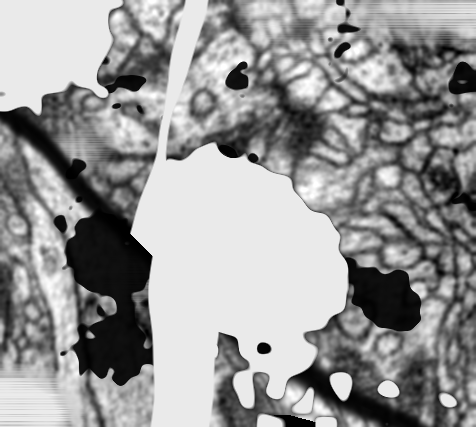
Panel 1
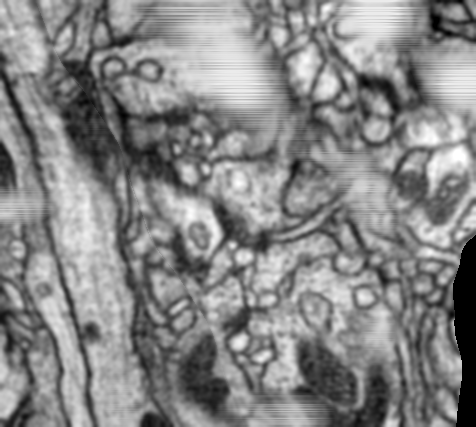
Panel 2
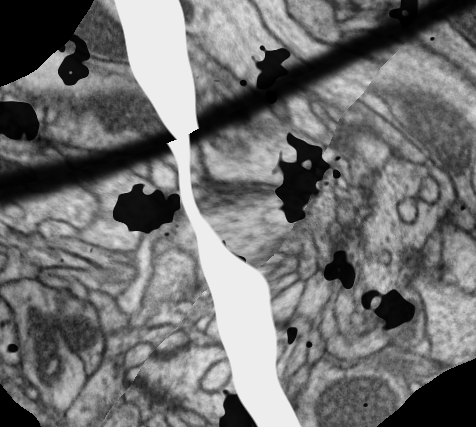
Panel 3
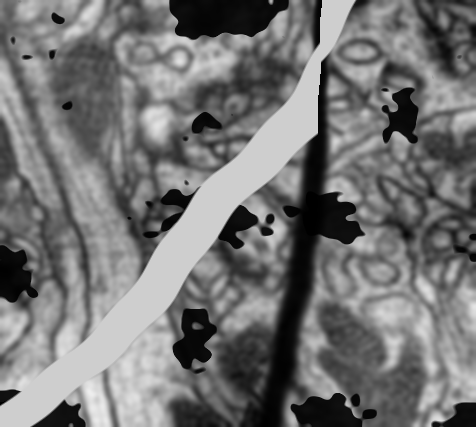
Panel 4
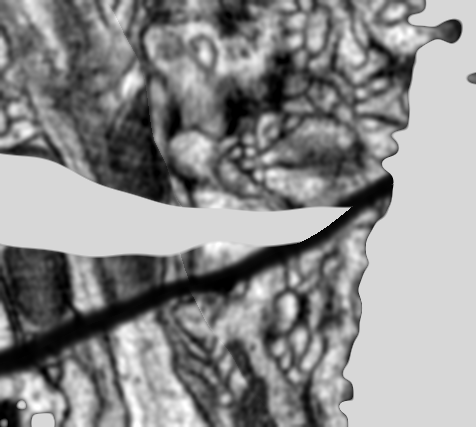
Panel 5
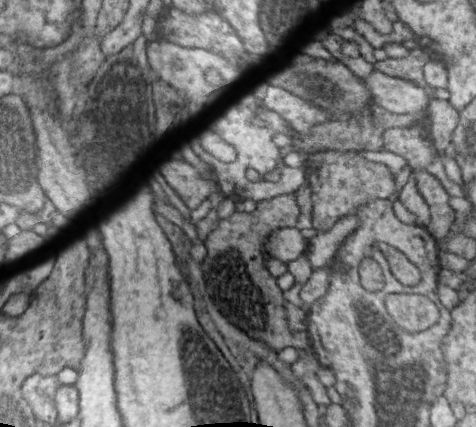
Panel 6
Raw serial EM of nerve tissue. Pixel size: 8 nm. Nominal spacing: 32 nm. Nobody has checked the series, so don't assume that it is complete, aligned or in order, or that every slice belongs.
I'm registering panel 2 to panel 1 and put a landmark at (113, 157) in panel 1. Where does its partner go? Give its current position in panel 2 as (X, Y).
(136, 122)

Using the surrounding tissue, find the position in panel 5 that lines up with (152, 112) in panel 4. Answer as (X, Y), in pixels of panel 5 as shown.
(183, 140)

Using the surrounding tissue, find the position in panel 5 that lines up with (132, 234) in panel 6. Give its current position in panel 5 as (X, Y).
(151, 390)

